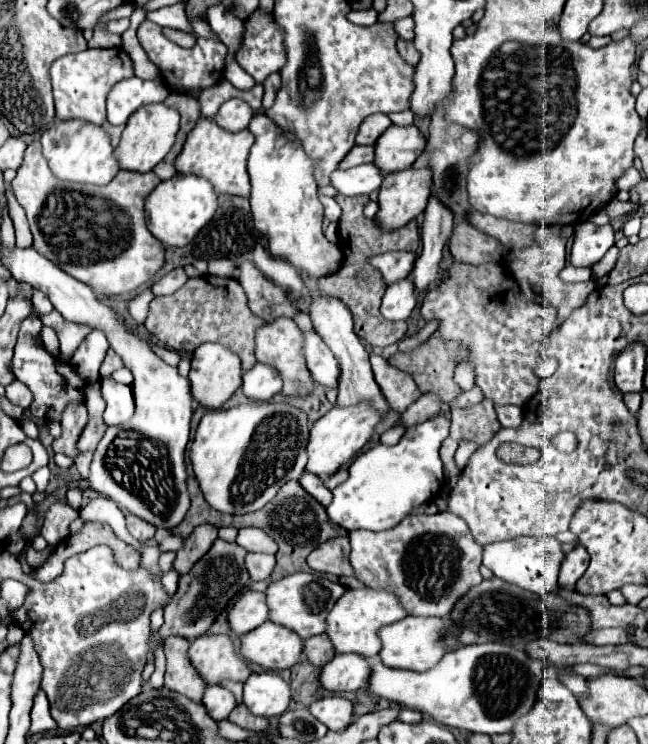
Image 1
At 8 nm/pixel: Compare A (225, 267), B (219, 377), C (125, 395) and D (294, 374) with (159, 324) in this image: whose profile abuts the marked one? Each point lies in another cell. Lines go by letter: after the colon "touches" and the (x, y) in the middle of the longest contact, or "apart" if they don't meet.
A: touches (218, 275)
B: touches (223, 346)
C: apart
D: touches (254, 341)

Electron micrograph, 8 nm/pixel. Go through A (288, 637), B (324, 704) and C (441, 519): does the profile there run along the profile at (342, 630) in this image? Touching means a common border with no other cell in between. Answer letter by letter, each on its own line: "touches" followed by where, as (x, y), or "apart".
A: apart
B: apart
C: touches (393, 592)

